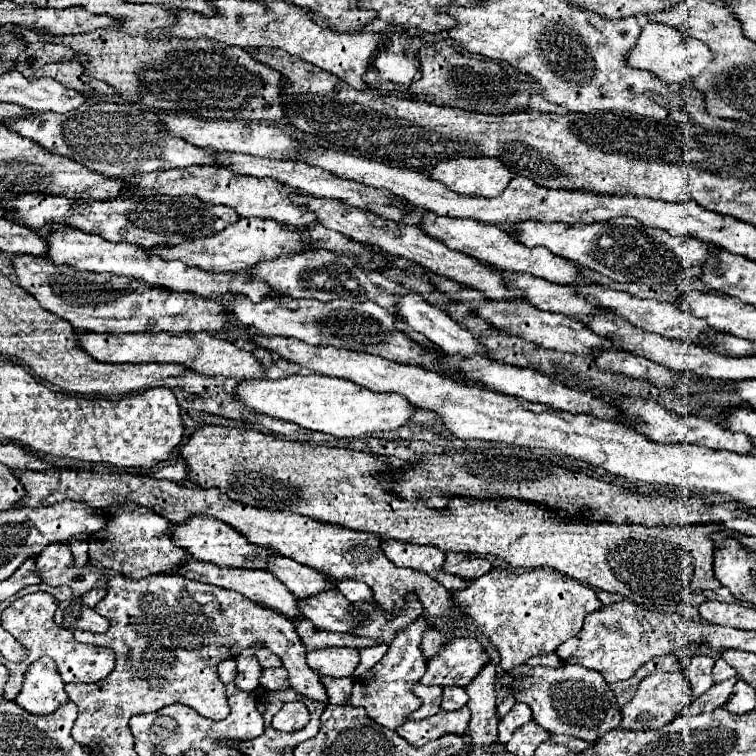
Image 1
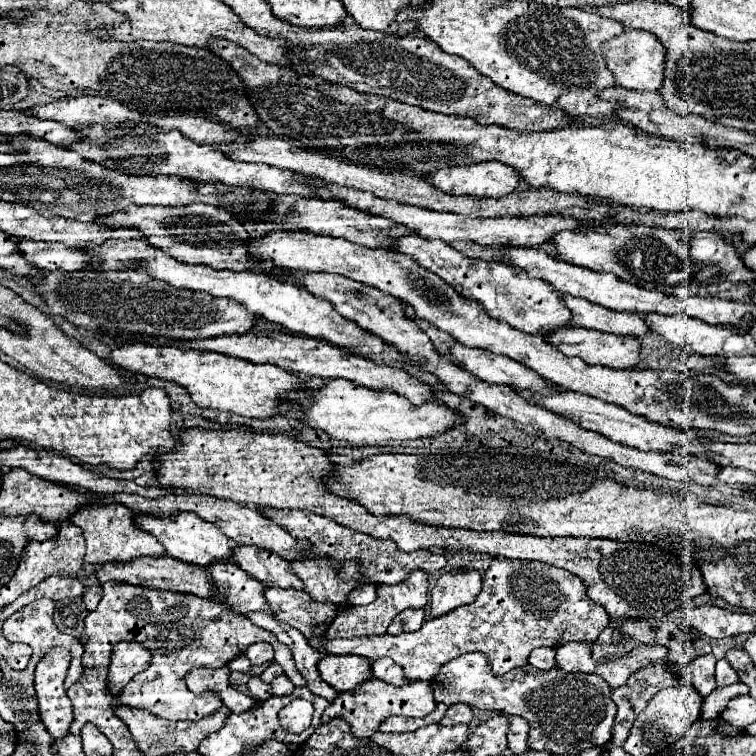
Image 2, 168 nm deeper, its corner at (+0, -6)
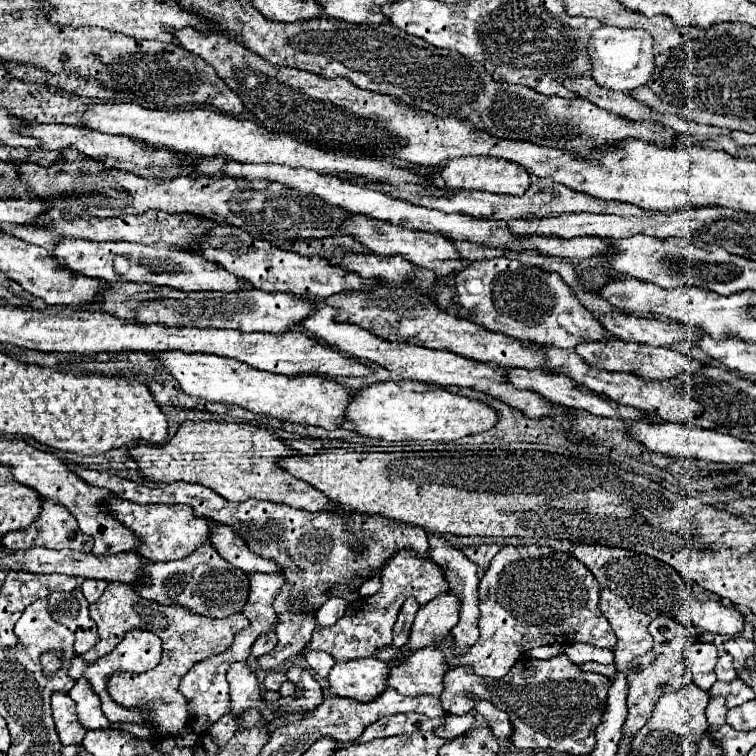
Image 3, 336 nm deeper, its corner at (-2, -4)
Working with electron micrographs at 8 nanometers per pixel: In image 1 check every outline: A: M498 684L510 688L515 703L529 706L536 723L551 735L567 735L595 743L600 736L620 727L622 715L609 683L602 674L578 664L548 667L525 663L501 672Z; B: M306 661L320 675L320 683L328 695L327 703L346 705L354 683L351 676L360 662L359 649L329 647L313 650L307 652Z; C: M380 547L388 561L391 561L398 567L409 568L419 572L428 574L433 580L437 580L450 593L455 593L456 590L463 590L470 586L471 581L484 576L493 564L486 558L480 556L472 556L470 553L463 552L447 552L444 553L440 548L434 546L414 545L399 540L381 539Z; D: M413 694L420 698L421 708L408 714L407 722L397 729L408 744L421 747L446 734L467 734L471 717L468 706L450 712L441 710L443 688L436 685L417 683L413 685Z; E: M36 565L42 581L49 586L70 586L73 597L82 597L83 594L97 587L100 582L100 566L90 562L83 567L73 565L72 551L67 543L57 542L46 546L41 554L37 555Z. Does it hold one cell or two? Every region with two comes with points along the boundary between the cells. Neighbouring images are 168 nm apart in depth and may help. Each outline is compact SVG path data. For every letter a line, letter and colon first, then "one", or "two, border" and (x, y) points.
A: one
B: two, border (320, 676), (335, 677), (350, 677)
C: two, border (445, 553), (444, 561), (441, 565), (443, 571), (470, 581)
D: two, border (440, 710), (429, 717), (407, 720)
E: one

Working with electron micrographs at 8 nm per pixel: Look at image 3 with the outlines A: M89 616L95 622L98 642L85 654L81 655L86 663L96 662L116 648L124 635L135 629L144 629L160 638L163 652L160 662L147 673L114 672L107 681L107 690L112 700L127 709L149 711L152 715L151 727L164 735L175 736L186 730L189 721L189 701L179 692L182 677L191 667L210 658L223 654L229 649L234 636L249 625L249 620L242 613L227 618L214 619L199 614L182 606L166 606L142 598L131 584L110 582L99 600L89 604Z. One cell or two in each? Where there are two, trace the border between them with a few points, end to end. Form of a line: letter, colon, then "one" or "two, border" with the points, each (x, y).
A: one

